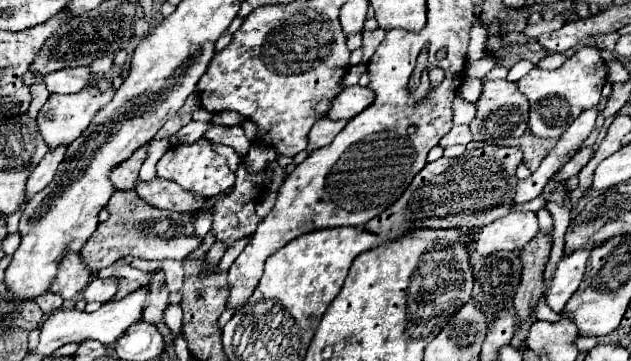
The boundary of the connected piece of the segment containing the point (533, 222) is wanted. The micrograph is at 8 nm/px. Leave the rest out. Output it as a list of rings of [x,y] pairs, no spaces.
[[[510,212],[508,216],[480,228],[476,252],[488,256],[500,250],[522,250],[540,232],[534,212]]]

